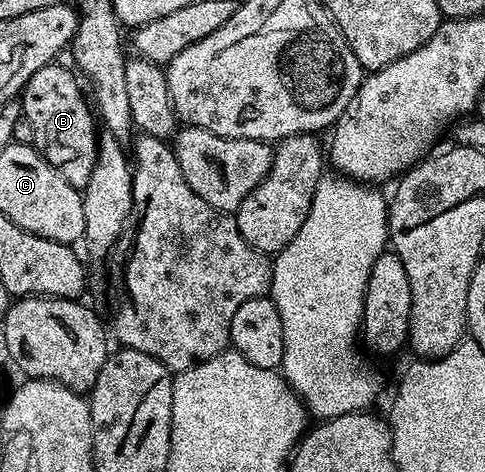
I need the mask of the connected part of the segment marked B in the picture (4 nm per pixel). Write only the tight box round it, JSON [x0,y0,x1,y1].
[20,62,100,189]

